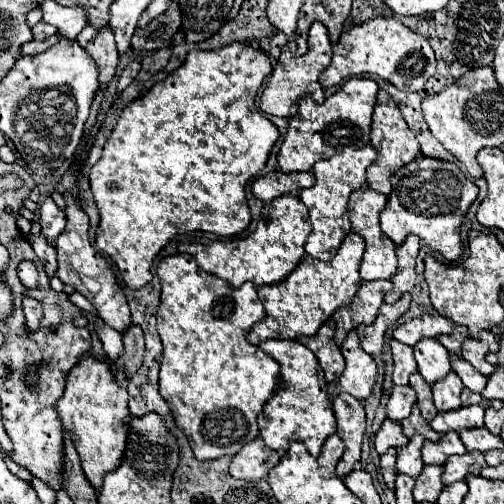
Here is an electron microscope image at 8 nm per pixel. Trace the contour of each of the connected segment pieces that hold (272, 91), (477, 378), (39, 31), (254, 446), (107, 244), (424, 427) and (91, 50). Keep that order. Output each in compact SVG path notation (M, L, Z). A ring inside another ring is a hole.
M314 23L310 27L308 45L310 45L310 49L308 49L306 55L294 55L288 47L282 49L282 55L278 57L276 69L272 71L272 75L268 79L268 85L264 87L262 97L260 97L260 109L266 115L292 117L294 113L298 113L298 101L304 95L312 95L318 103L324 101L324 91L322 91L320 83L318 83L318 77L332 61L332 45L330 45L330 39L328 39L328 31L326 31L326 27L322 23Z
M452 355L452 371L456 371L456 373L460 375L464 387L468 387L468 389L474 391L474 393L482 393L482 389L486 387L486 377L484 377L480 371L476 371L476 369L474 369L466 359L462 359L462 357Z
M40 21L40 23L36 23L36 25L32 27L32 33L34 33L34 39L46 39L46 37L56 35L56 33L58 33L58 29L56 29L54 25L50 25L50 23Z
M258 437L234 455L230 463L230 475L236 479L264 479L278 461L278 453L268 449L266 443Z
M232 43L226 45L218 51L190 51L186 63L176 69L174 73L170 73L164 81L156 83L142 99L134 99L132 103L128 103L110 135L110 139L104 145L102 157L100 161L90 169L90 189L96 201L96 207L100 211L100 225L96 231L96 245L100 251L104 251L120 269L122 281L126 287L130 289L140 289L146 283L152 281L152 273L150 273L150 265L154 261L154 257L158 255L158 251L162 247L166 247L176 235L180 233L192 233L192 231L206 231L206 233L214 233L222 238L231 238L238 233L242 233L248 225L250 225L250 209L246 205L246 195L244 195L244 185L250 177L254 177L256 173L260 173L266 165L266 159L270 155L270 149L274 147L274 143L278 141L278 129L274 123L270 123L254 105L254 97L258 87L262 85L262 81L266 79L266 75L270 75L270 61L268 55L264 51L254 51L248 43Z
M416 405L412 407L410 417L404 419L404 421L400 421L400 425L402 425L402 431L404 431L406 437L412 437L412 435L420 433L422 437L426 437L426 439L430 439L430 441L438 441L438 439L440 439L440 435L430 427L430 423L424 421L424 417L420 415L420 411L418 411Z
M110 27L98 29L98 37L86 45L86 53L96 61L98 67L98 89L106 89L108 83L116 75L118 55L116 55L116 43Z

